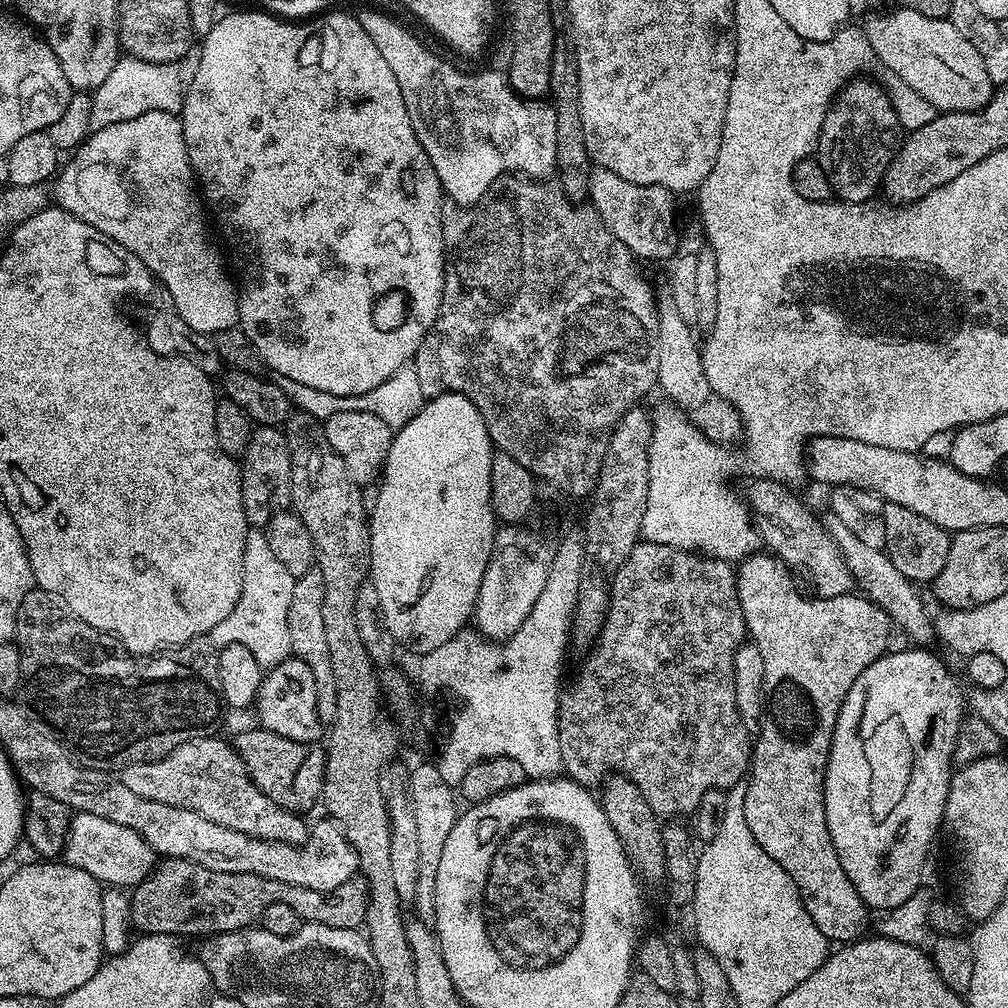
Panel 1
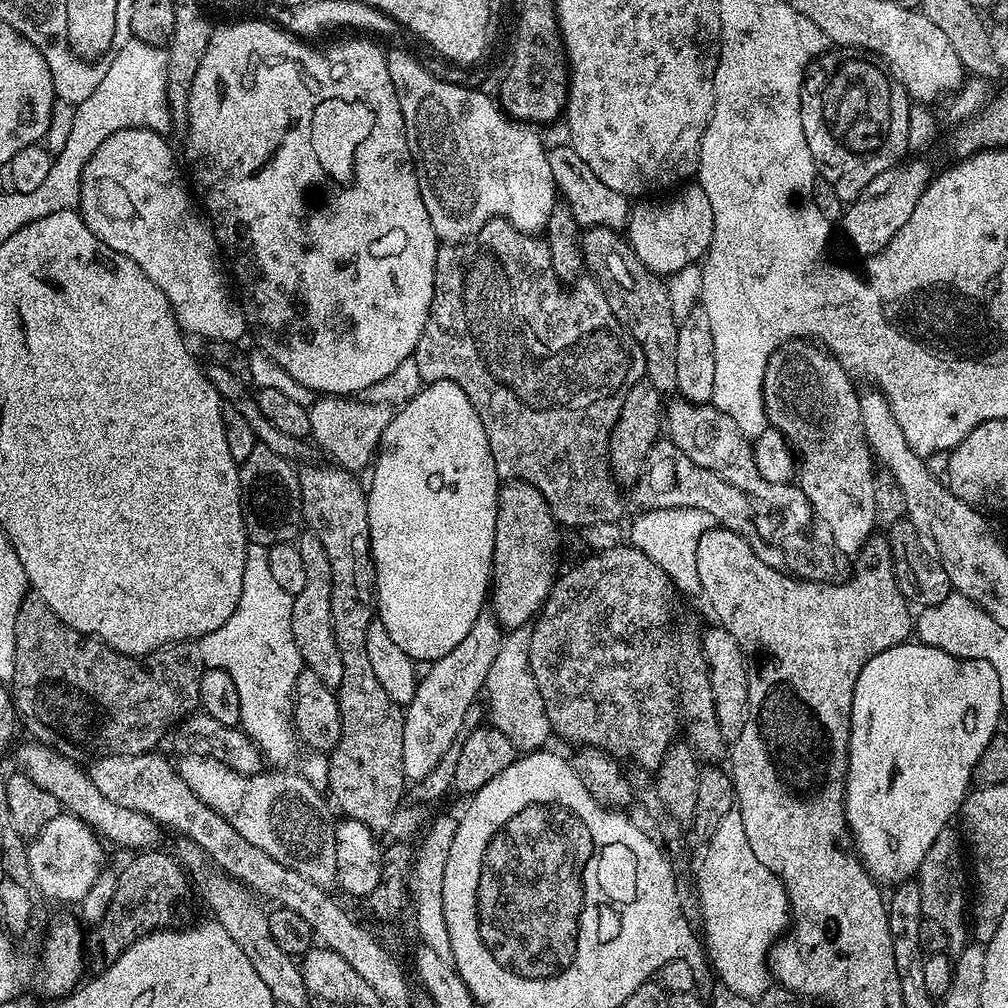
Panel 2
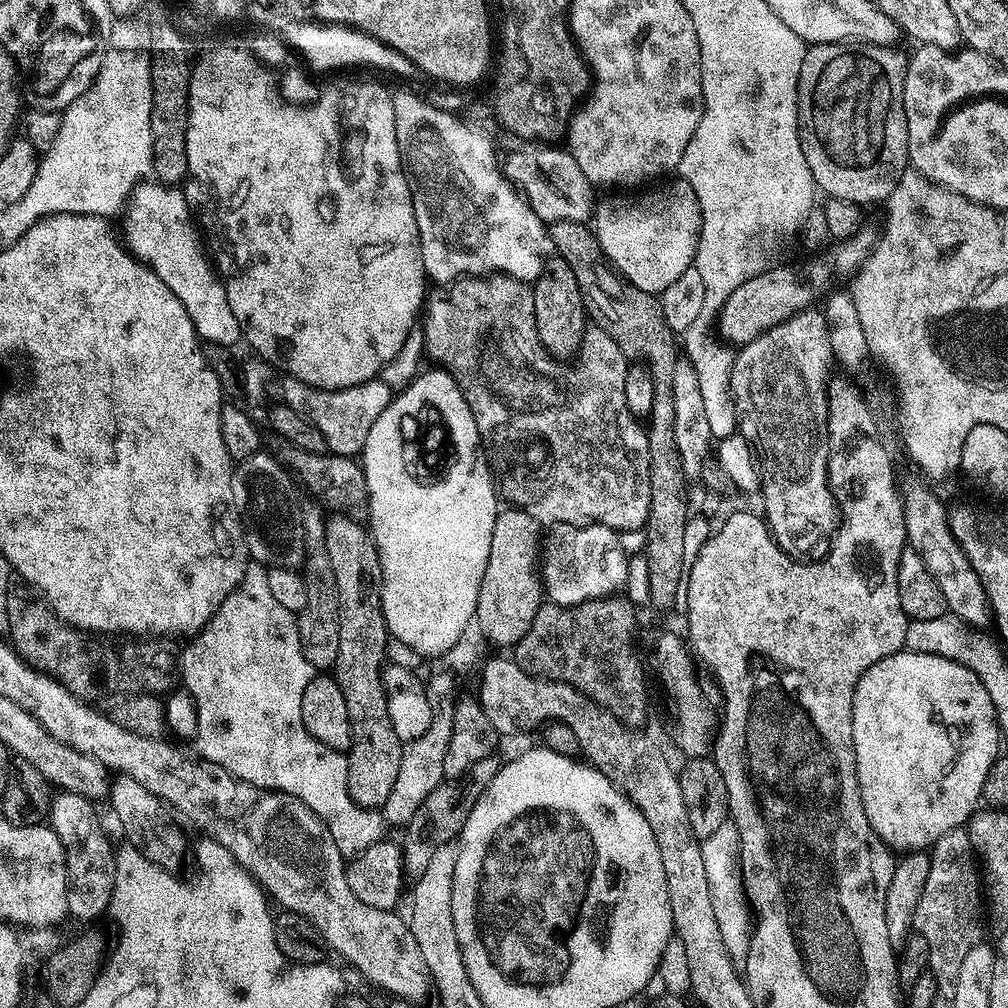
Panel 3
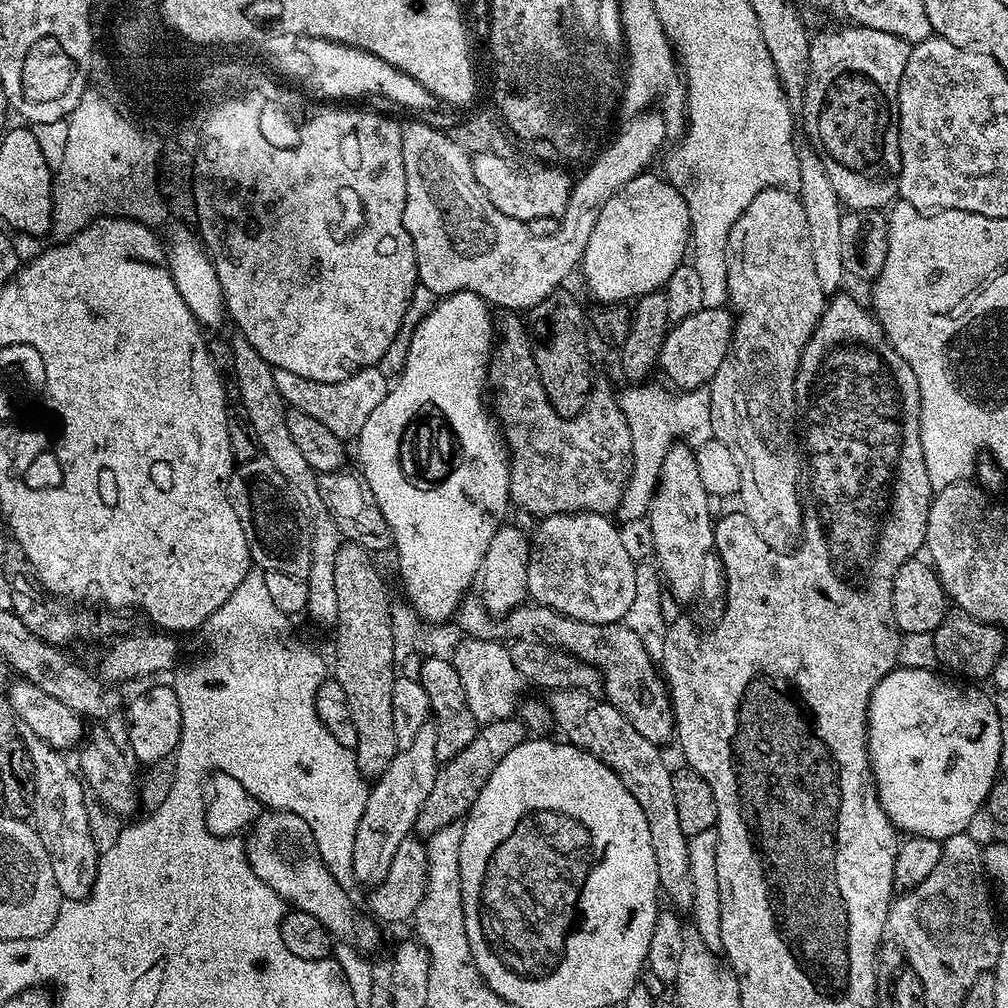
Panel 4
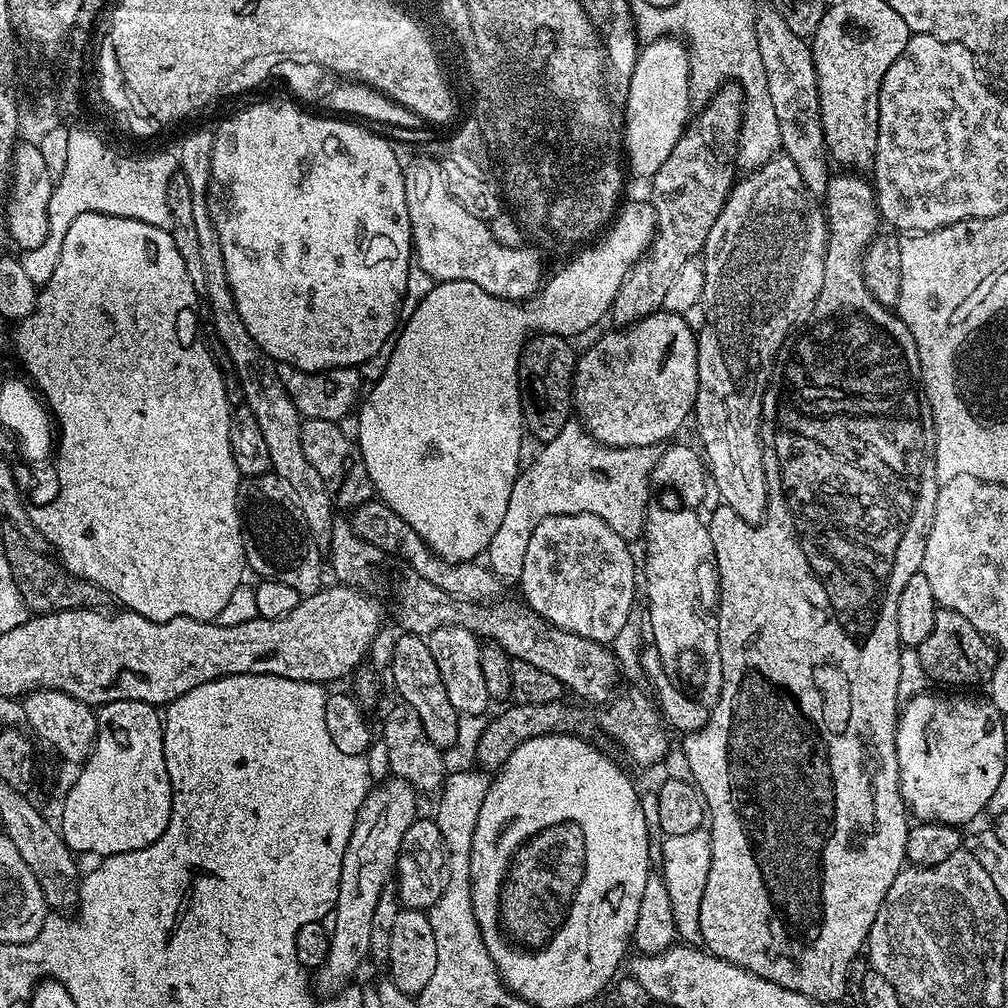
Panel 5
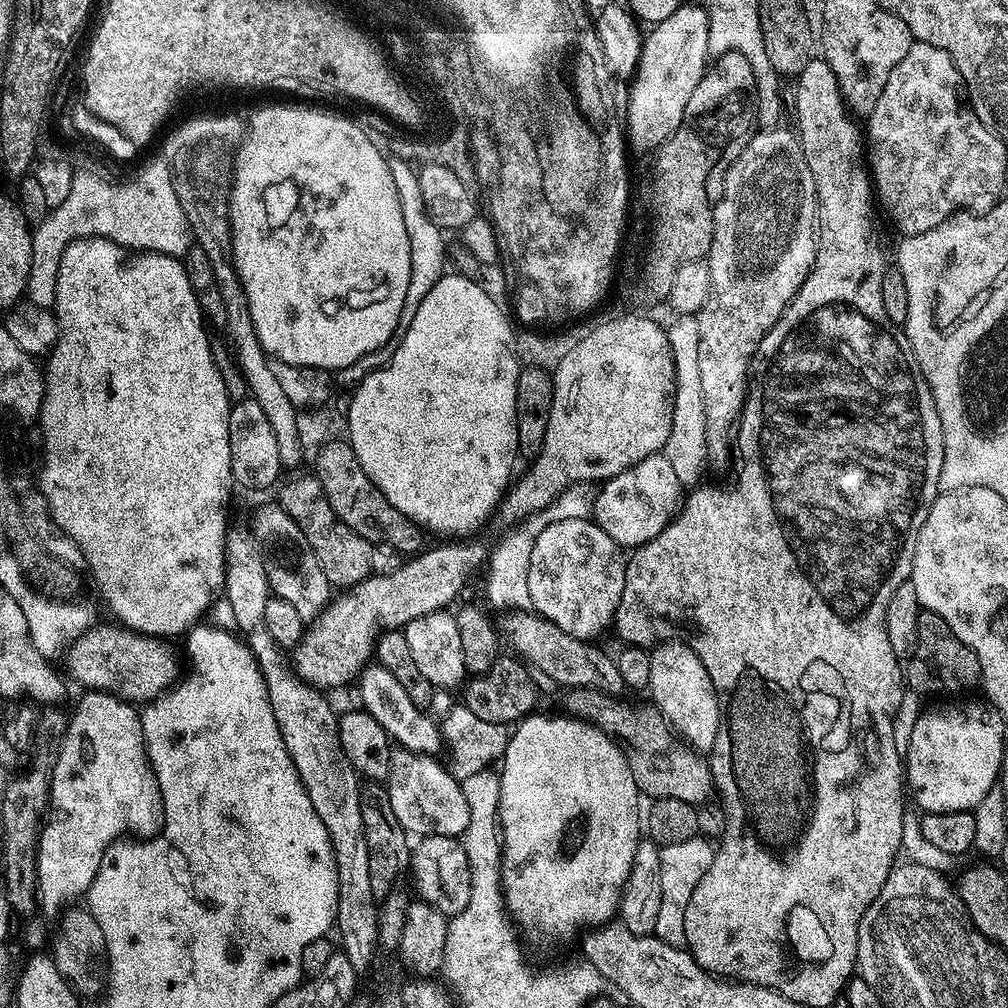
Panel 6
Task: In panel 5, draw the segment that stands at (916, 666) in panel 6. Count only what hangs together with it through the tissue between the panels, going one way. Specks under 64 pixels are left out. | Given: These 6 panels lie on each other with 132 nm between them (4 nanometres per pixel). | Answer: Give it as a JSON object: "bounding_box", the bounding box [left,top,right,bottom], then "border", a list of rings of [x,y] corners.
{"bounding_box":[918,607,998,684],"border":[[[937,607],[934,614],[934,630],[918,646],[922,670],[929,681],[937,680],[940,684],[980,684],[991,681],[992,672],[996,669],[998,659],[997,649],[988,637],[983,636],[977,628],[970,626],[962,614],[958,614],[949,608]]]}

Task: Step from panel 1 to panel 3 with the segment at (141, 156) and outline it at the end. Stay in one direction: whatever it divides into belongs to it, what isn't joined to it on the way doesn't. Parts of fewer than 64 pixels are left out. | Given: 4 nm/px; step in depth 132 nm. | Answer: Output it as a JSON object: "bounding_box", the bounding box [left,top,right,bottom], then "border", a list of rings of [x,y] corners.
{"bounding_box":[123,182,242,346],"border":[[[141,182],[133,188],[127,207],[123,209],[123,243],[136,259],[174,290],[182,306],[186,306],[186,314],[196,321],[196,335],[201,341],[236,346],[242,340],[241,329],[240,332],[236,329],[239,324],[241,327],[242,320],[230,308],[224,281],[206,251],[201,229],[194,219],[194,208],[192,212],[187,198],[171,183],[147,183]]]}

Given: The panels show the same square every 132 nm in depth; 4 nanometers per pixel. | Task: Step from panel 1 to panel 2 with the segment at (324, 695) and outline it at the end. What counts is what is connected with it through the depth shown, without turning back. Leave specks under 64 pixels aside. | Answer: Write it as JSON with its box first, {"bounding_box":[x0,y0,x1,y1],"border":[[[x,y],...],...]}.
{"bounding_box":[292,531,342,690],"border":[[[301,531],[298,547],[302,554],[302,563],[306,565],[306,586],[302,586],[292,602],[294,642],[304,660],[304,668],[318,674],[318,678],[322,678],[326,686],[336,690],[342,682],[342,654],[338,654],[338,642],[334,638],[330,558],[326,558],[326,546],[322,546],[315,532]]]}

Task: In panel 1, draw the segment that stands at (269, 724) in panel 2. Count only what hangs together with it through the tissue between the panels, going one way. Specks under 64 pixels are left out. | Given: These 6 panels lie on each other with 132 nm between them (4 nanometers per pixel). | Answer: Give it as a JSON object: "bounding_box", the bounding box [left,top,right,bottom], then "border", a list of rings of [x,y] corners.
{"bounding_box":[217,530,296,669],"border":[[[250,530],[246,534],[246,546],[242,558],[242,594],[238,602],[222,622],[218,622],[217,641],[223,647],[237,644],[246,646],[258,661],[261,669],[278,666],[292,656],[290,646],[290,597],[294,595],[296,577],[282,566],[281,560],[274,555],[268,545],[268,533],[264,530]]]}

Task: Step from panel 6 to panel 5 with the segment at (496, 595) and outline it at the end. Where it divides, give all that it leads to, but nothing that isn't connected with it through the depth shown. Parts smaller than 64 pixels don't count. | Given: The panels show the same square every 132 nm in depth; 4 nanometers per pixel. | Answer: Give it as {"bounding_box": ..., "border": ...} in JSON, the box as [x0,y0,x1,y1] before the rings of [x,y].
{"bounding_box":[486,416,661,582],"border":[[[574,416],[562,426],[556,438],[539,450],[530,466],[527,465],[516,477],[505,517],[486,553],[487,565],[505,581],[514,582],[520,578],[527,543],[535,527],[548,517],[558,514],[594,514],[602,518],[623,540],[638,540],[643,535],[644,522],[648,516],[647,480],[661,456],[661,449],[657,445],[606,447],[593,439]]]}

